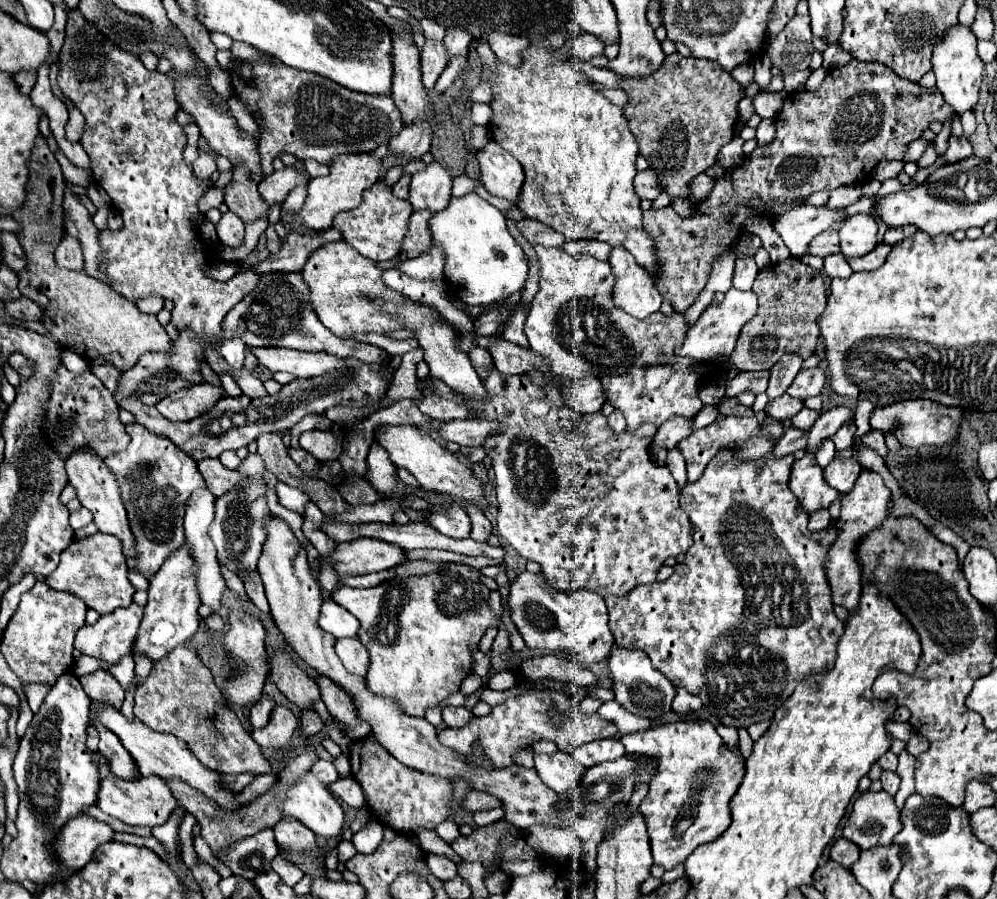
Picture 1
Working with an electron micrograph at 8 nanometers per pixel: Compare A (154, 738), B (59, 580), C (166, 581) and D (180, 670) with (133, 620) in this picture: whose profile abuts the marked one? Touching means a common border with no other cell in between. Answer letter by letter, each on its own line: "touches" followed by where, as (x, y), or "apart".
A: apart
B: touches (117, 607)
C: touches (138, 629)
D: apart

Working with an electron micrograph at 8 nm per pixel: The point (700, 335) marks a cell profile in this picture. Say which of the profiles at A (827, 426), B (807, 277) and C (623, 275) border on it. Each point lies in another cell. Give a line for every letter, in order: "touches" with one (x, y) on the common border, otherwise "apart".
A: apart
B: touches (745, 322)
C: apart

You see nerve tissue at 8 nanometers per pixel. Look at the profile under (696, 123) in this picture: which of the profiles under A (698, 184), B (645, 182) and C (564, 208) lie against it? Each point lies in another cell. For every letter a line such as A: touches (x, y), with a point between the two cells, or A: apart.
A: touches (690, 182)
B: touches (656, 176)
C: touches (631, 131)

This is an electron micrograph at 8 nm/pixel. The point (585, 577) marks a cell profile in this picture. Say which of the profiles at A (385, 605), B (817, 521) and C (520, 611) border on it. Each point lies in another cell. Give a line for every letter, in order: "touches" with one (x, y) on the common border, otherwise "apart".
A: apart
B: apart
C: touches (577, 590)

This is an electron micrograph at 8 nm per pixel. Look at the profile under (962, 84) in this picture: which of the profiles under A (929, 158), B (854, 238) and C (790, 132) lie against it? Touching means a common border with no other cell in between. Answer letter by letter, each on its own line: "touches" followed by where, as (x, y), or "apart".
A: apart
B: apart
C: touches (946, 101)

